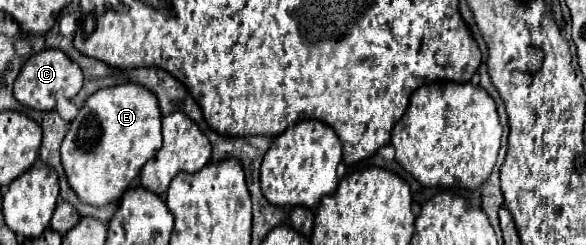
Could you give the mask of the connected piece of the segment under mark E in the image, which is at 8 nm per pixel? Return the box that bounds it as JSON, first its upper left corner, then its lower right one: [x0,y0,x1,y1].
[62,85,162,205]

